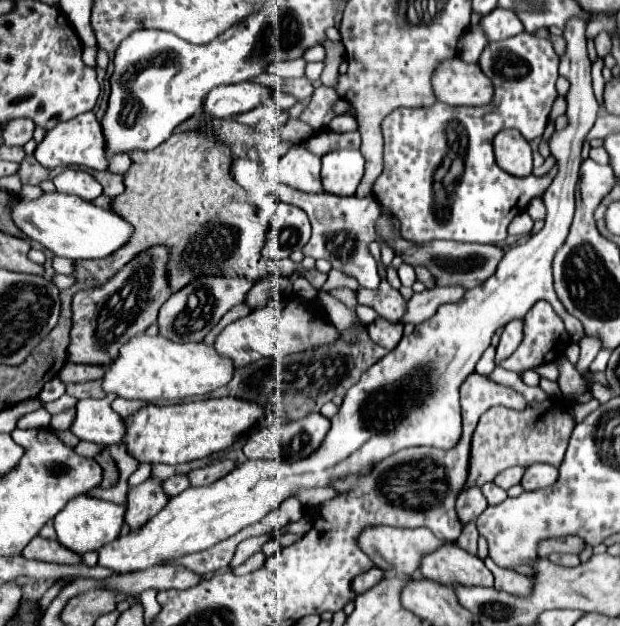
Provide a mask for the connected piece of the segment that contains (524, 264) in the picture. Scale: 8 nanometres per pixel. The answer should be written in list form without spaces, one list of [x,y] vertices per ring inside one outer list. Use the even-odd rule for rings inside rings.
[[[580,19],[568,21],[564,29],[568,49],[560,59],[560,75],[570,81],[570,91],[566,95],[568,125],[562,131],[554,131],[550,137],[550,153],[556,159],[558,173],[544,191],[548,217],[542,231],[532,235],[530,241],[510,247],[496,273],[484,281],[484,285],[466,291],[456,303],[440,305],[436,315],[416,325],[416,329],[402,337],[402,341],[386,357],[372,365],[360,381],[348,389],[338,413],[332,417],[328,435],[312,457],[304,457],[304,461],[294,463],[244,461],[212,485],[188,487],[180,495],[172,497],[168,505],[144,527],[104,545],[98,551],[98,565],[118,573],[128,573],[154,567],[164,559],[204,551],[236,535],[236,531],[264,519],[284,499],[294,497],[302,489],[330,487],[332,481],[338,481],[340,477],[368,473],[376,461],[382,461],[382,457],[390,457],[406,447],[426,445],[452,449],[458,443],[462,431],[458,389],[474,371],[480,355],[490,345],[492,335],[512,319],[522,319],[530,311],[530,305],[538,299],[546,299],[552,305],[556,297],[552,285],[552,259],[564,243],[572,223],[574,193],[582,163],[582,143],[598,117],[584,29],[586,23]]]

